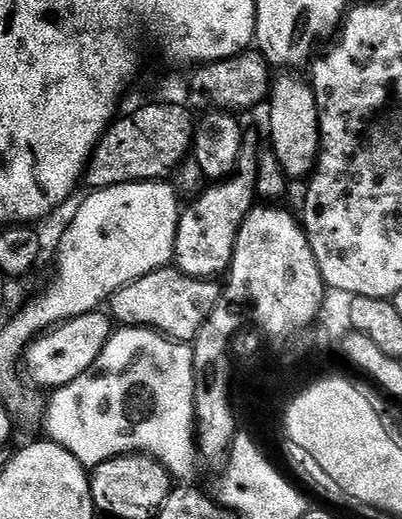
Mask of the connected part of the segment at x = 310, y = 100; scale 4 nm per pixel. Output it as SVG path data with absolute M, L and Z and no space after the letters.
M283 71L272 80L269 86L269 102L271 101L271 106L267 109L267 133L271 136L271 141L269 141L269 148L277 155L277 163L281 165L284 172L287 173L288 178L295 179L295 177L300 177L300 179L306 178L310 174L311 170L315 167L315 156L319 154L319 112L317 111L317 103L315 102L315 92L311 89L310 80L306 76L298 77L298 72L295 71Z

